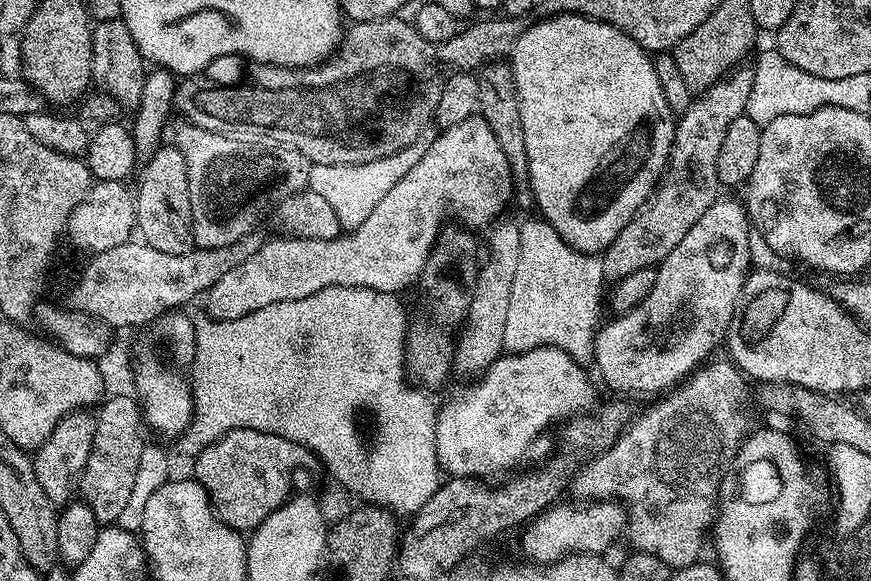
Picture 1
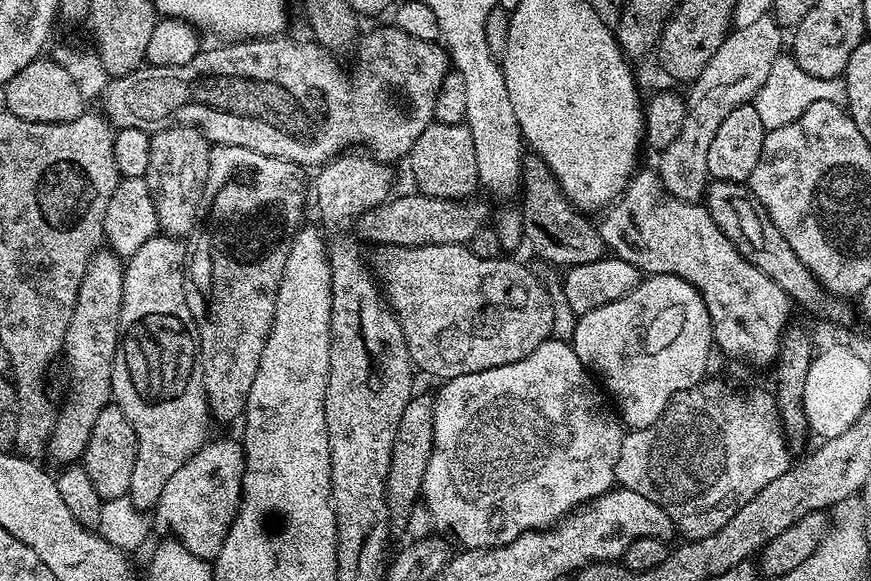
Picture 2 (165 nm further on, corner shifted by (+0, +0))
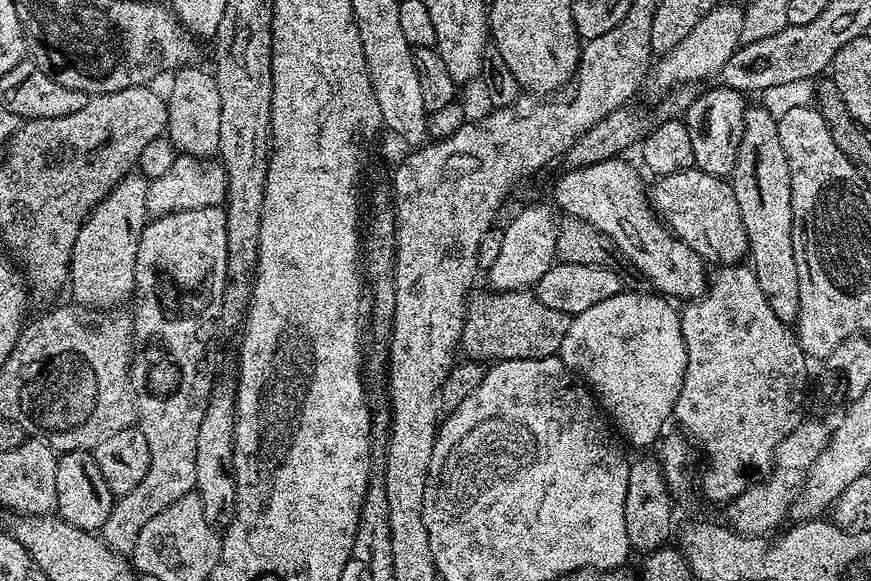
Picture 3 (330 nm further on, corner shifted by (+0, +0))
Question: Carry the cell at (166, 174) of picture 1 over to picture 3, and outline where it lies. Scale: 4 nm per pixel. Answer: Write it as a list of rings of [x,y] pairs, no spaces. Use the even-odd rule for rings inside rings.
[[[185,66],[171,73],[172,85],[166,91],[168,101],[168,141],[177,153],[212,158],[220,151],[218,126],[222,126],[222,98],[218,94],[215,75],[204,68]]]

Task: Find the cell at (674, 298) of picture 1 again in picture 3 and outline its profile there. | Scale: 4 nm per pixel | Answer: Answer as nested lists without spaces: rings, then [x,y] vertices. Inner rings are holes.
[[[622,290],[618,294],[614,294],[614,298],[606,298],[596,305],[590,306],[590,310],[582,310],[582,314],[572,317],[570,330],[566,330],[566,338],[562,338],[562,346],[558,353],[562,363],[568,367],[568,371],[579,377],[598,397],[607,419],[614,425],[615,431],[621,437],[624,435],[636,448],[648,448],[652,443],[653,447],[661,439],[662,433],[665,431],[665,429],[663,430],[664,423],[667,420],[671,421],[673,419],[676,403],[678,402],[678,394],[682,390],[682,378],[686,374],[686,342],[682,338],[680,312],[677,309],[672,309],[668,305],[671,303],[665,297],[659,294],[653,294],[651,291],[648,292],[628,292],[628,290]]]

